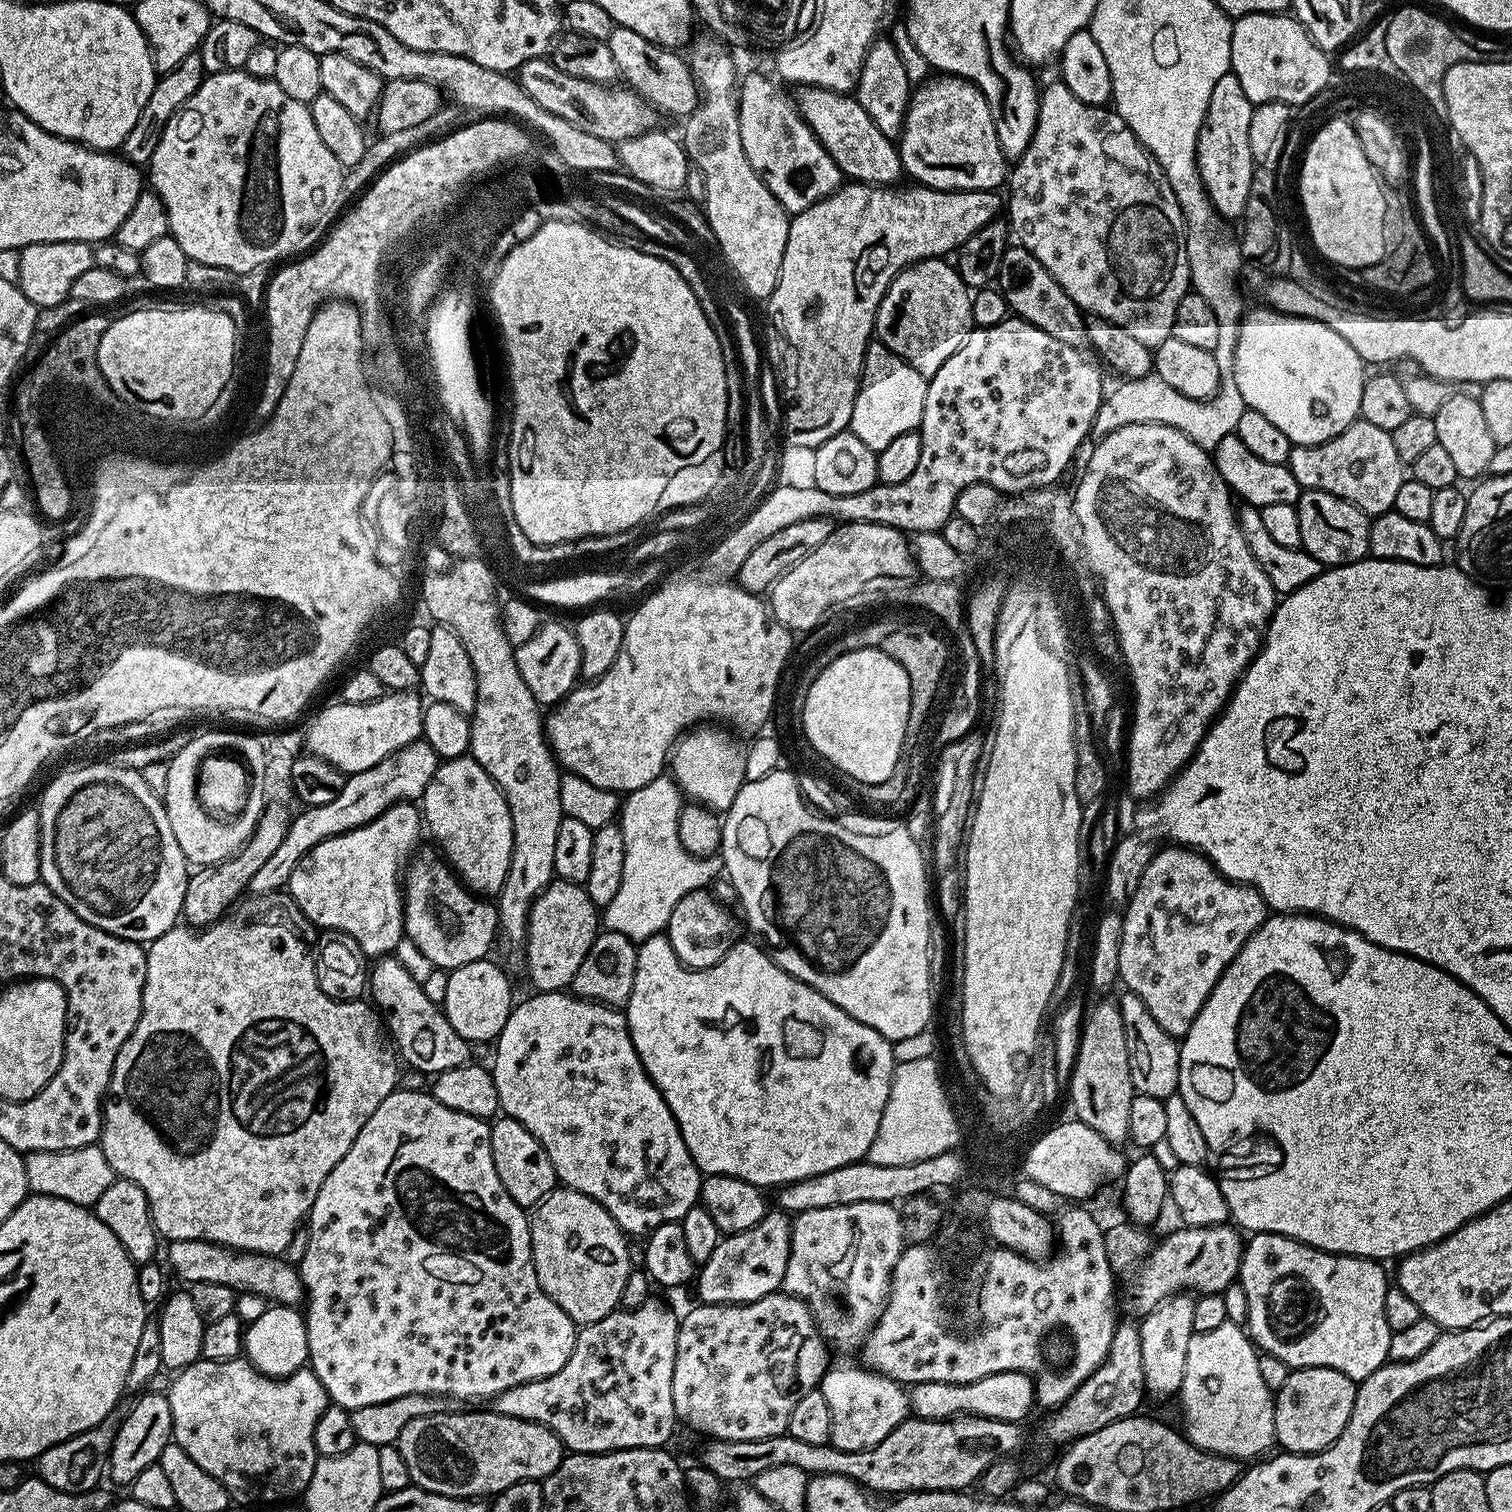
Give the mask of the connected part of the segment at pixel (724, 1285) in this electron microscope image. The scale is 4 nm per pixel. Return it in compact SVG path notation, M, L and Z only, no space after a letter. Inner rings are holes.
M770 1210L750 1230L742 1230L733 1236L724 1236L714 1255L699 1265L695 1277L696 1292L701 1304L749 1304L766 1298L784 1287L786 1262L790 1262L790 1238L792 1220L783 1210Z

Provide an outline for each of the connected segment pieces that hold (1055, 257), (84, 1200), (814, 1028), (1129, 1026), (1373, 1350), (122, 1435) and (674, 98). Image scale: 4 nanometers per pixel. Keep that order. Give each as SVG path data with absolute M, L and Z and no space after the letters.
M1062 82L1056 84L1043 85L1038 96L1040 105L1036 111L1036 125L1026 146L1026 150L1020 155L1020 159L1015 161L1010 175L1006 180L1006 220L1010 225L1010 232L1018 239L1019 247L1030 250L1046 270L1066 290L1066 294L1073 300L1081 310L1093 316L1101 316L1118 326L1122 330L1130 330L1142 346L1155 349L1166 338L1172 335L1174 326L1174 314L1178 310L1178 302L1190 291L1190 266L1188 265L1188 255L1186 254L1186 225L1184 215L1180 213L1178 202L1174 198L1174 190L1170 190L1170 182L1166 182L1164 172L1156 165L1152 155L1140 145L1140 139L1126 126L1124 119L1111 107L1099 104L1087 104L1082 102L1082 98L1074 98L1070 90Z
M98 1144L68 1152L29 1152L24 1156L29 1191L39 1196L64 1198L68 1203L93 1207L116 1179Z
M667 935L651 936L636 949L638 966L635 970L634 990L626 1005L626 1015L634 1050L646 1074L656 1083L656 1089L662 1098L666 1098L666 1106L670 1106L670 1114L674 1114L678 1122L686 1150L690 1150L690 1158L694 1158L701 1173L704 1176L742 1178L757 1188L771 1190L772 1187L775 1189L777 1186L826 1174L828 1170L838 1170L838 1166L861 1163L867 1157L874 1142L874 1134L878 1134L878 1122L882 1122L882 1110L886 1110L886 1102L890 1098L892 1071L897 1063L892 1056L893 1041L834 1006L830 998L806 982L786 974L786 970L777 966L759 943L748 940L737 939L729 952L714 966L687 968L678 954L674 954L674 946L670 946Z
M1125 991L1123 995L1124 997L1119 997L1118 1003L1122 1014L1122 1026L1126 1030L1126 1050L1130 1058L1132 1087L1139 1095L1169 1100L1177 1095L1180 1086L1180 1045L1177 1037L1166 1034L1166 1030L1162 1030L1162 1026L1154 1022L1154 1017L1151 1016L1150 1010L1146 1010L1138 994Z
M1258 1232L1249 1235L1244 1245L1244 1257L1240 1260L1238 1283L1243 1286L1246 1294L1246 1306L1248 1307L1246 1331L1252 1337L1252 1343L1260 1352L1269 1352L1274 1354L1274 1358L1282 1358L1282 1362L1286 1362L1289 1369L1292 1370L1298 1368L1333 1368L1357 1382L1370 1378L1370 1374L1374 1374L1374 1370L1389 1363L1388 1351L1390 1350L1392 1331L1386 1322L1386 1294L1390 1287L1390 1276L1389 1273L1388 1276L1384 1273L1384 1268L1383 1263L1367 1260L1361 1256L1340 1256L1336 1252L1323 1252L1317 1248L1311 1248L1308 1244L1291 1240L1282 1234Z
M145 1391L135 1397L136 1405L123 1413L123 1420L113 1440L107 1458L106 1476L116 1484L130 1486L146 1466L157 1463L162 1450L172 1440L172 1415L170 1402L163 1391Z
M619 26L613 27L608 45L614 53L614 62L618 62L623 83L659 113L687 118L700 105L700 85L694 78L691 63L685 57L683 60L679 51L663 48L660 44L642 38L642 34L634 34L634 30Z

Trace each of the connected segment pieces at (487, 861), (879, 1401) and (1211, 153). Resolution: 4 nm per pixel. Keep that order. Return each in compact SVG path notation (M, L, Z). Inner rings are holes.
M468 754L443 761L436 768L434 777L421 796L420 809L427 831L429 828L437 841L434 842L463 883L478 894L497 895L501 886L505 884L506 874L509 873L513 850L513 822L504 792L486 774L486 770L482 769L482 766Z
M833 1363L820 1379L818 1391L826 1398L826 1406L830 1406L830 1442L838 1450L866 1450L878 1446L890 1430L910 1416L910 1396L905 1385L857 1364Z
M1231 70L1222 74L1210 93L1206 118L1196 142L1196 165L1202 186L1217 214L1225 221L1239 221L1246 210L1247 200L1252 196L1254 165L1250 154L1250 118L1253 107L1236 75Z

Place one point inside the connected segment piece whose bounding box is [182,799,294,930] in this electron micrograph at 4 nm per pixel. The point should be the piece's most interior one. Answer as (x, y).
(210, 891)

